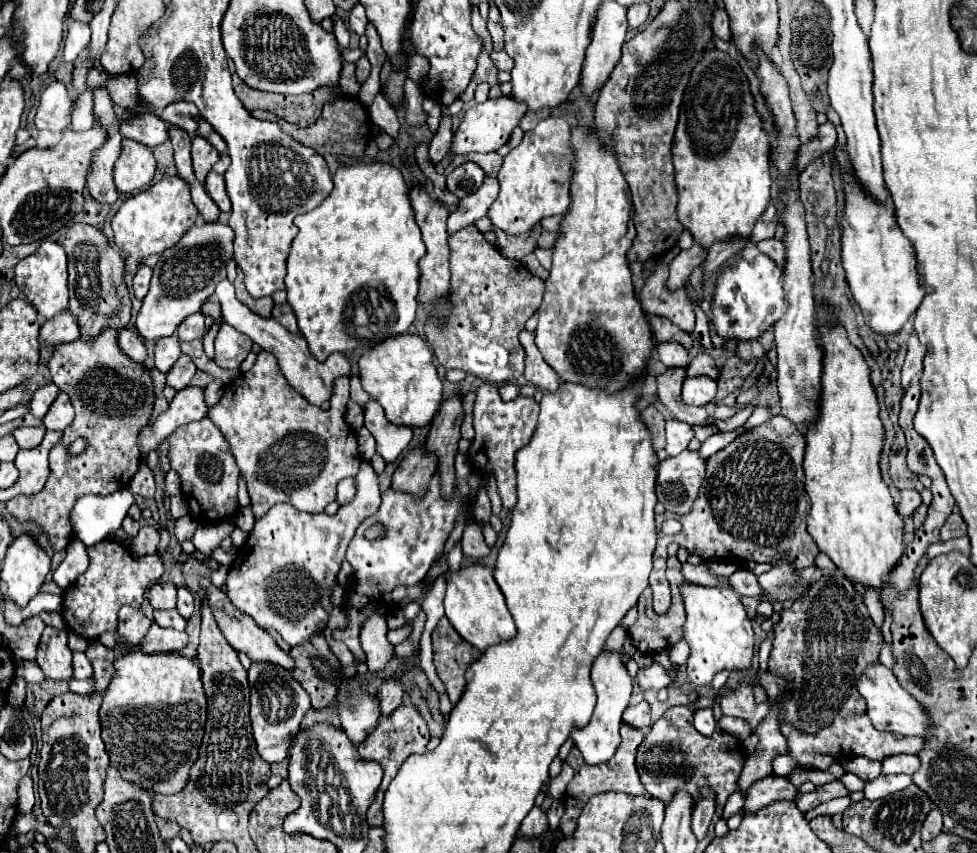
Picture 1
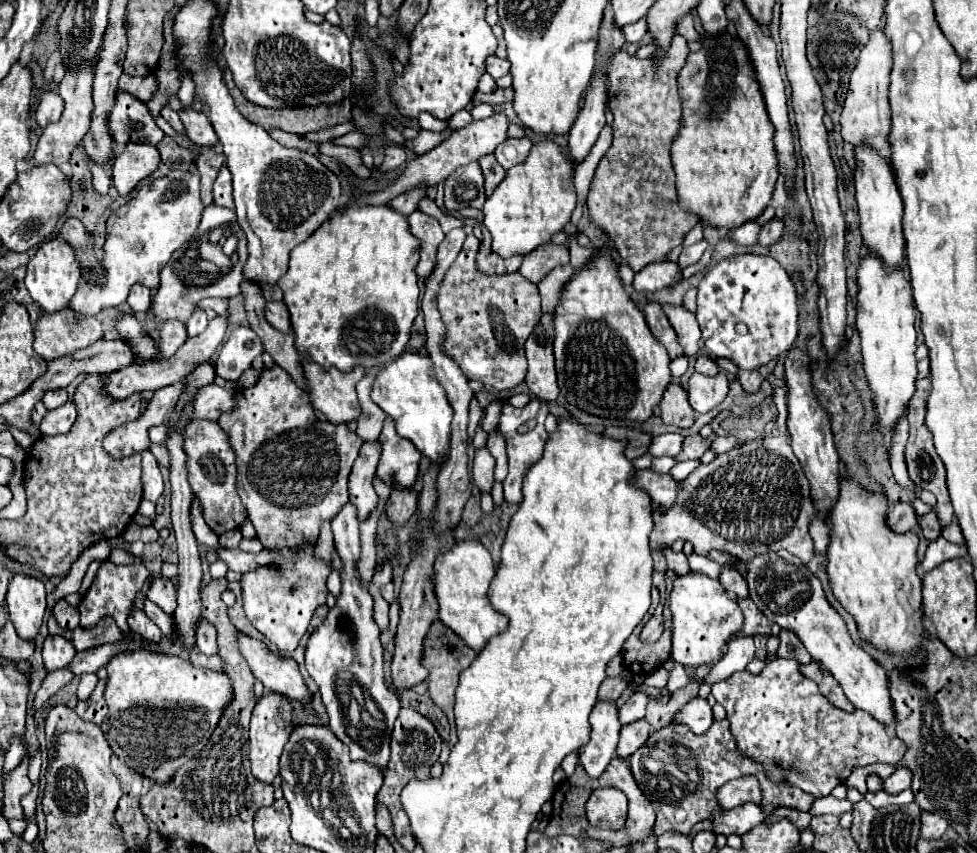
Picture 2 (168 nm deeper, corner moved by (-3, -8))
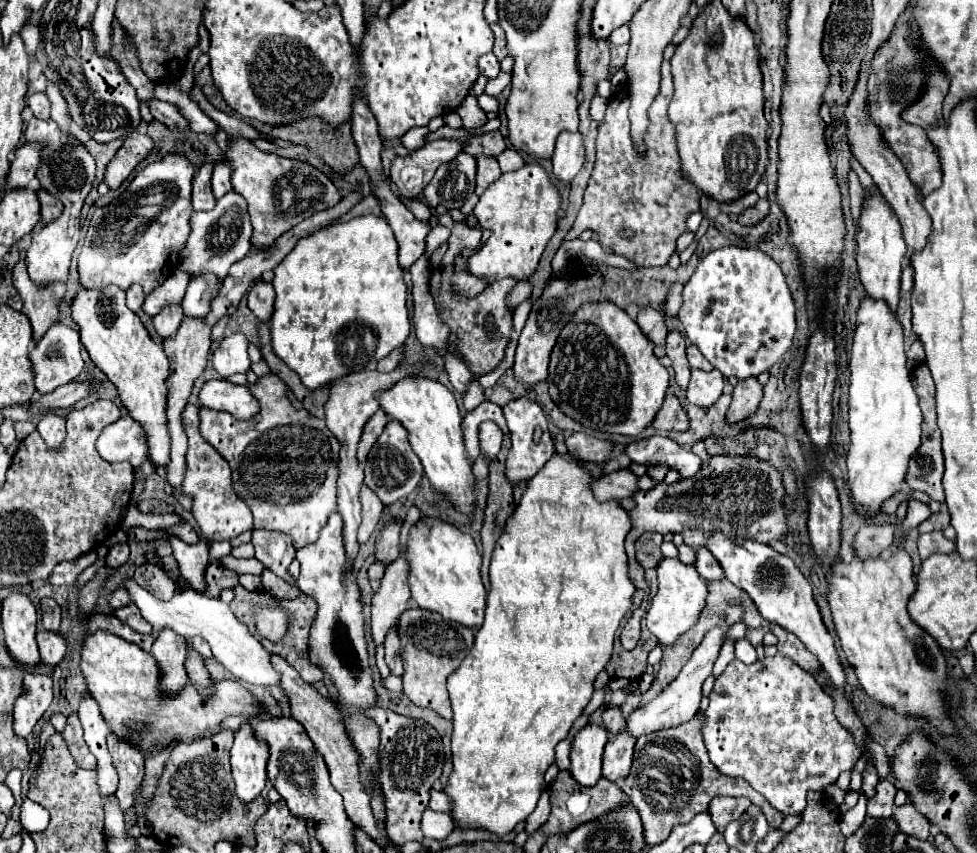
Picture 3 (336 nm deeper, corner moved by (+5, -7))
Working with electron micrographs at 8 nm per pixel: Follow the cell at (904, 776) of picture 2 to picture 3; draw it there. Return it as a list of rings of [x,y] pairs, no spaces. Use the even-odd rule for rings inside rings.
[[[884,779],[876,785],[876,795],[868,801],[870,817],[890,817],[894,813],[894,795],[896,787],[892,781]]]

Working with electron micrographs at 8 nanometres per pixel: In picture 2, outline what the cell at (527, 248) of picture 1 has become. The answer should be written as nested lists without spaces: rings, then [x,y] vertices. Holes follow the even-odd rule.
[[[482,228],[482,244],[478,250],[478,258],[476,258],[476,266],[482,274],[486,276],[496,276],[496,274],[510,274],[516,272],[522,264],[522,256],[514,256],[514,258],[500,258],[490,250],[490,232],[486,228]]]

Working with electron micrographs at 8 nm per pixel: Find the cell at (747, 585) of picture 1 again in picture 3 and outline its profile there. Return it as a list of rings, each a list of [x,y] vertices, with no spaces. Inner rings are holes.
[[[698,549],[696,555],[698,555],[698,559],[696,559],[696,571],[700,573],[702,579],[706,579],[706,581],[722,581],[724,579],[722,567],[718,565],[716,557],[710,551]]]

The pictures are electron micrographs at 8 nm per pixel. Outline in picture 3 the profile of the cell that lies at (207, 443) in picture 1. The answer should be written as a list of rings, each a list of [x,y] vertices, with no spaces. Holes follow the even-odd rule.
[[[186,405],[182,413],[182,423],[188,435],[188,453],[186,453],[186,477],[182,483],[182,493],[194,497],[192,515],[200,527],[200,533],[208,541],[230,541],[240,533],[252,529],[252,513],[248,505],[234,493],[230,479],[228,461],[200,435],[200,407]]]

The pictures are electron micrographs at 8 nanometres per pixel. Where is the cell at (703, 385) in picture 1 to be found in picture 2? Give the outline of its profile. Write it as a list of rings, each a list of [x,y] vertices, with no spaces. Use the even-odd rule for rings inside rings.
[[[694,372],[690,376],[690,388],[688,388],[688,398],[690,406],[698,412],[710,412],[716,408],[728,394],[728,378],[726,372],[718,372],[716,376],[704,376]]]

